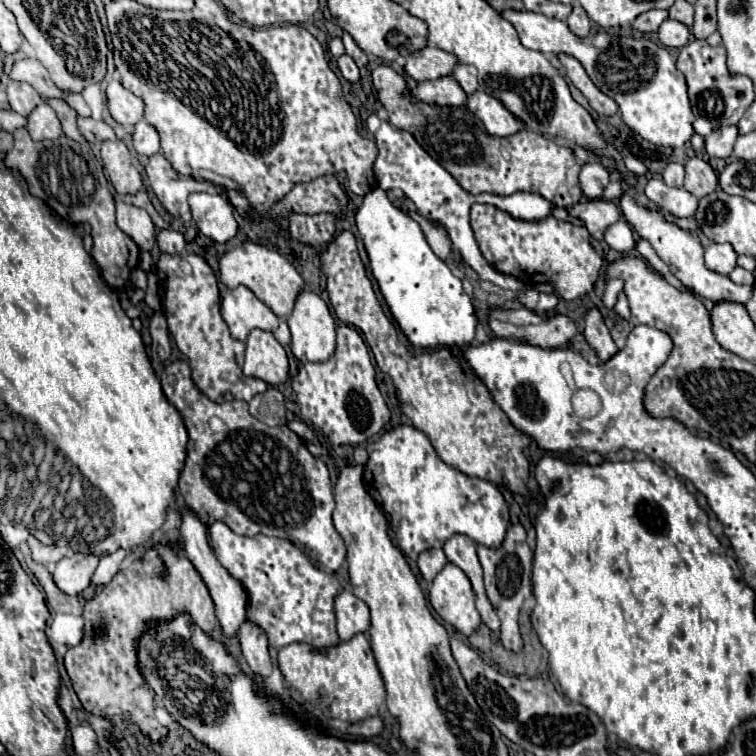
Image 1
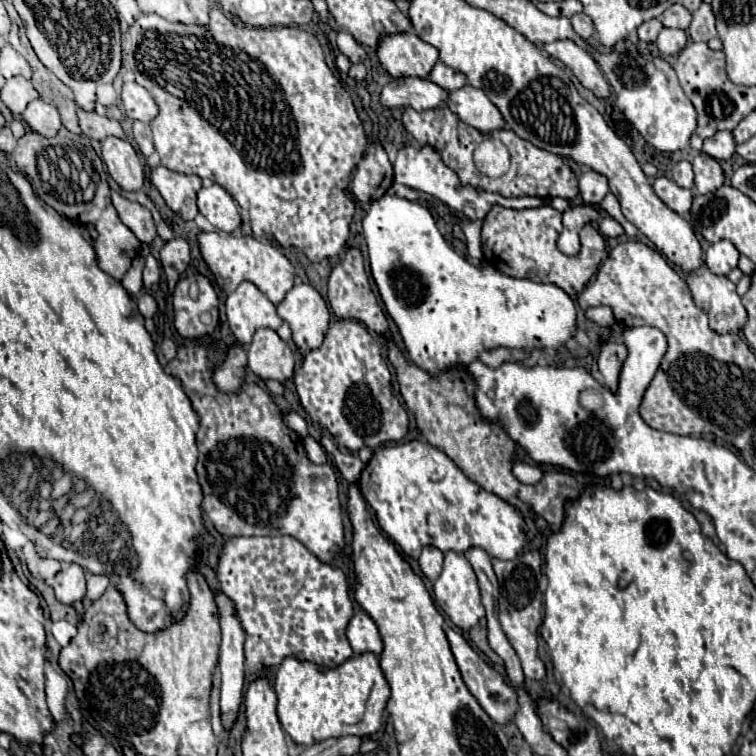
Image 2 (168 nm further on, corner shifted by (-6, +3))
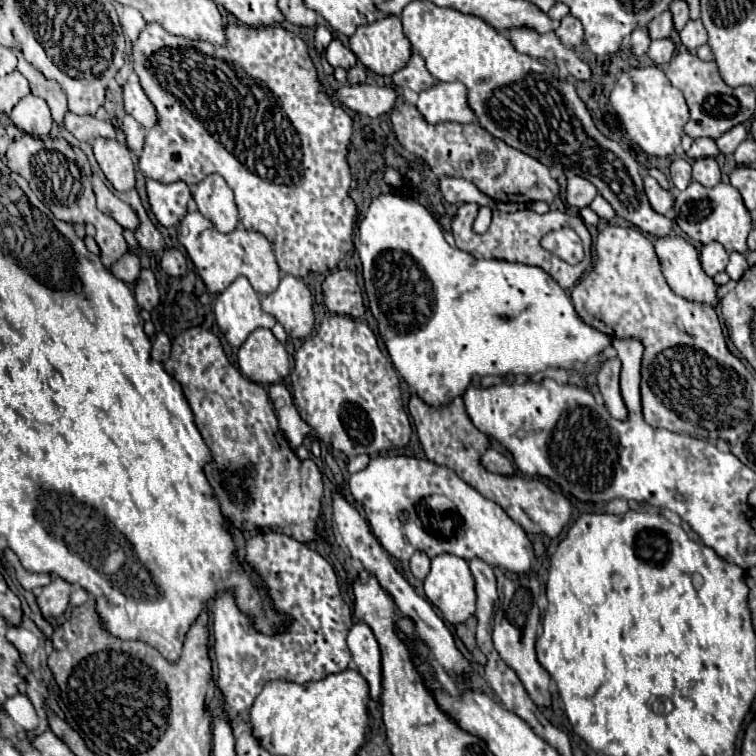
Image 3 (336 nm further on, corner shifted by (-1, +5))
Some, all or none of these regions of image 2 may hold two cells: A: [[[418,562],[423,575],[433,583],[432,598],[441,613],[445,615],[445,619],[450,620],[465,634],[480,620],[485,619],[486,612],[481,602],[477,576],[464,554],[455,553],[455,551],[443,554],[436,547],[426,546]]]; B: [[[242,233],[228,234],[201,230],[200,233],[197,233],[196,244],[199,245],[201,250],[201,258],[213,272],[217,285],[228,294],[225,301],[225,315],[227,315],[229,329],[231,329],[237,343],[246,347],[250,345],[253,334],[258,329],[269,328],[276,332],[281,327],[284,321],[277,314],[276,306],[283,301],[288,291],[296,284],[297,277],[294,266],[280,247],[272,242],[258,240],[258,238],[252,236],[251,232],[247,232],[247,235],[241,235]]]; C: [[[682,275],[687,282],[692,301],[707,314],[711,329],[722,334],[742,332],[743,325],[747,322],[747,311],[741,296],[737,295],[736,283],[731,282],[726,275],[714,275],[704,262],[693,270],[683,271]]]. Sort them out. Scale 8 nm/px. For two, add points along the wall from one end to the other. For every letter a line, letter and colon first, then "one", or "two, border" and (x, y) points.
A: two, border (444, 554), (440, 572), (433, 583)
B: two, border (228, 294), (243, 280), (250, 280), (275, 306)
C: one

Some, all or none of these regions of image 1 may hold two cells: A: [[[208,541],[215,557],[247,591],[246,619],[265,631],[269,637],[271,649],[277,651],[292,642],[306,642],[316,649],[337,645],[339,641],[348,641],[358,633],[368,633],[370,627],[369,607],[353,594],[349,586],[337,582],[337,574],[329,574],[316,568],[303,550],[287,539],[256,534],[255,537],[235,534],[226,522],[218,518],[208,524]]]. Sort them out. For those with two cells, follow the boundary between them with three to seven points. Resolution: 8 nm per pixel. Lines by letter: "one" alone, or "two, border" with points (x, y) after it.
A: two, border (343, 584), (333, 599), (335, 630), (340, 640)

